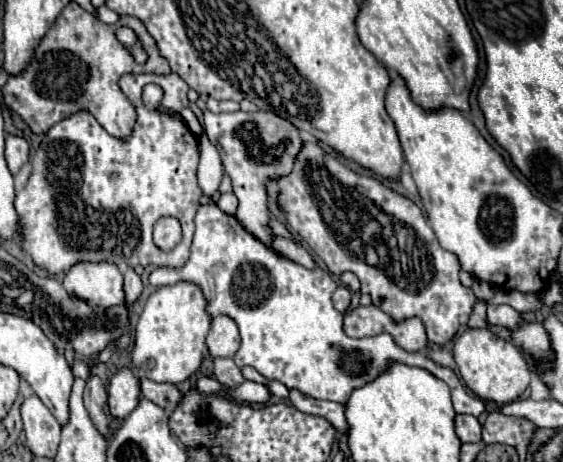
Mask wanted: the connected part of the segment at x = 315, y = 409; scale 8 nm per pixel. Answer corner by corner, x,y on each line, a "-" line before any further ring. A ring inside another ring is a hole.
291,390
291,404
307,414
315,414
315,416
323,416
325,420
329,420
333,424
333,428
339,434
347,434
349,432
349,424
345,420
345,406
337,404
337,402
329,402
329,400
317,400
317,398
307,398
305,394
299,394
297,390

